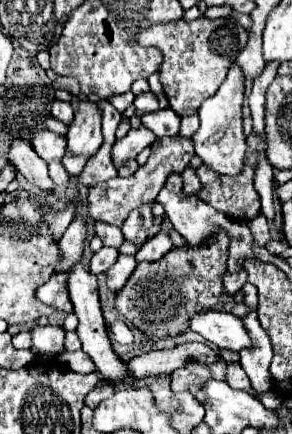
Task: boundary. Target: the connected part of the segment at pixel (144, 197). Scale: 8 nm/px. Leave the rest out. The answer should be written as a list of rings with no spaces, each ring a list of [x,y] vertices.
[[[159,138],[157,142],[151,144],[151,158],[145,166],[141,166],[133,176],[129,178],[113,178],[99,182],[97,186],[89,188],[89,214],[95,222],[107,222],[113,226],[121,226],[123,220],[129,216],[131,210],[143,206],[143,204],[153,204],[159,190],[163,188],[165,180],[173,172],[183,172],[185,166],[189,166],[191,158],[195,156],[193,152],[193,142],[187,138]]]

